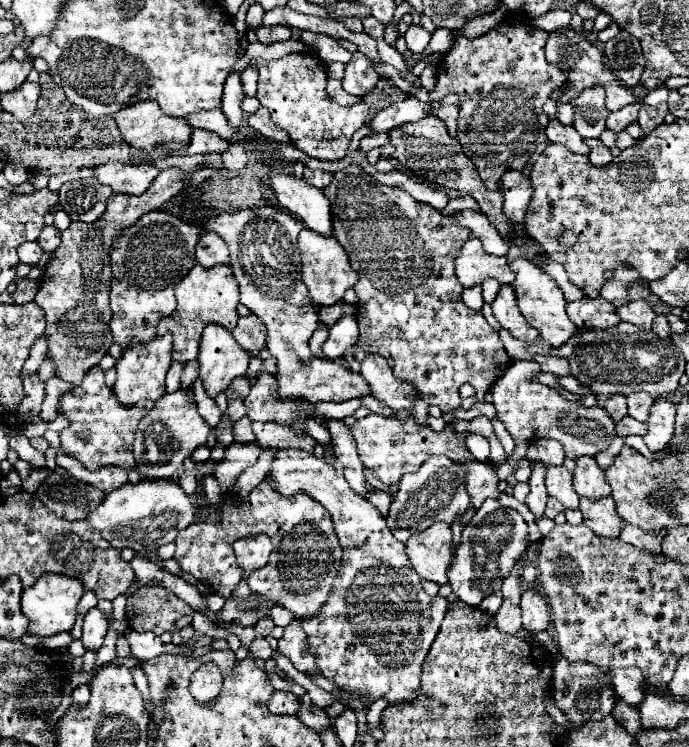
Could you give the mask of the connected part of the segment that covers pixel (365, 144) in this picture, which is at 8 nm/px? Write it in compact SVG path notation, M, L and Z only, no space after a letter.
M378 132L378 134L364 136L364 138L360 140L360 146L362 146L364 152L368 152L368 150L372 150L372 148L380 148L380 146L388 144L388 140L390 140L390 136L388 136L386 132Z

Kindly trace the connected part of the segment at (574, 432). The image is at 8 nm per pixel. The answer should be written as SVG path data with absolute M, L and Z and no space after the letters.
M512 362L512 368L508 368L508 372L490 390L498 420L506 426L516 446L530 444L538 438L552 438L564 446L566 458L570 460L586 454L596 456L598 452L606 450L616 436L616 424L608 416L608 412L600 406L586 408L582 402L562 398L556 390L536 380L538 372L540 364L536 362Z

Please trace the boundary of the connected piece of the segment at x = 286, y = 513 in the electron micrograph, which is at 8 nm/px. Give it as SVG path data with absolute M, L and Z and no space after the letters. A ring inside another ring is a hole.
M262 480L244 502L232 494L222 494L220 504L208 506L208 518L192 522L188 528L180 530L174 542L174 558L180 562L182 572L198 578L210 592L228 598L232 590L246 580L254 594L288 608L296 618L320 614L342 560L342 548L334 532L330 512L304 492L294 496L278 494L268 480ZM218 514L222 516L220 522L216 520ZM250 534L268 534L274 550L264 568L254 570L248 578L244 578L236 564L232 544Z

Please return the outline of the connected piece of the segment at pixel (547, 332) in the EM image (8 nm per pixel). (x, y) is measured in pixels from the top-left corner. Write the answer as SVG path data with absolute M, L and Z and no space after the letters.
M518 258L518 260L510 262L510 268L516 274L516 280L512 282L512 286L516 290L516 298L518 298L518 306L520 306L522 316L526 318L526 322L532 328L536 328L540 332L540 336L550 346L562 346L576 332L576 326L566 316L566 300L562 296L562 290L546 272L542 272L528 258Z

